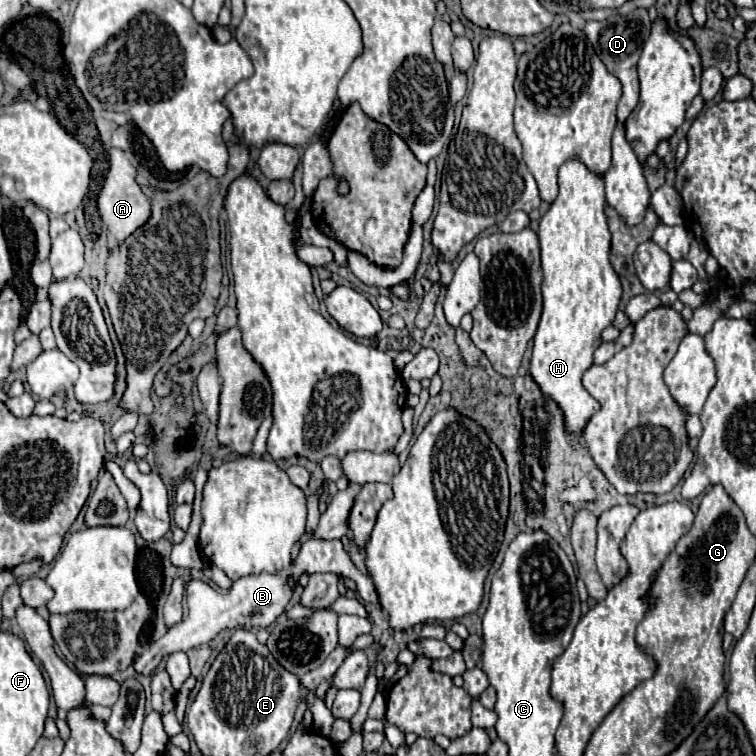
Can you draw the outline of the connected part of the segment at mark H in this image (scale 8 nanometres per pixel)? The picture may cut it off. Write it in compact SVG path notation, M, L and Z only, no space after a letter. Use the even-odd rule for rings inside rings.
M570 157L558 173L560 193L550 209L540 219L538 239L542 249L542 295L544 295L544 311L534 335L534 353L530 361L530 373L540 389L556 399L558 407L564 413L566 427L580 437L584 423L600 409L596 399L584 389L582 375L592 365L592 353L600 345L600 333L608 327L618 311L618 303L622 297L622 285L616 271L610 265L610 247L612 247L612 233L608 229L606 209L606 195L604 195L604 179L602 175L590 171L578 157Z

